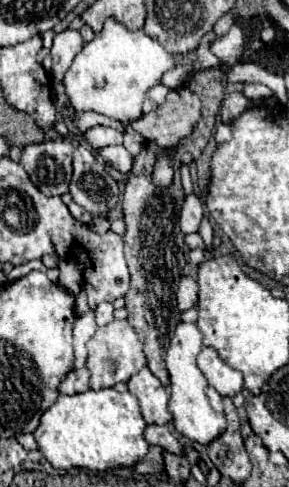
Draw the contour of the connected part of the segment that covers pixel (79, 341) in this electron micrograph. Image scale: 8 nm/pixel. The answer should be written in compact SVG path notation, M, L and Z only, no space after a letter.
M86 313L80 315L74 323L74 353L76 353L76 363L74 367L80 369L86 363L86 341L94 335L96 331L96 321L94 321L94 313Z

